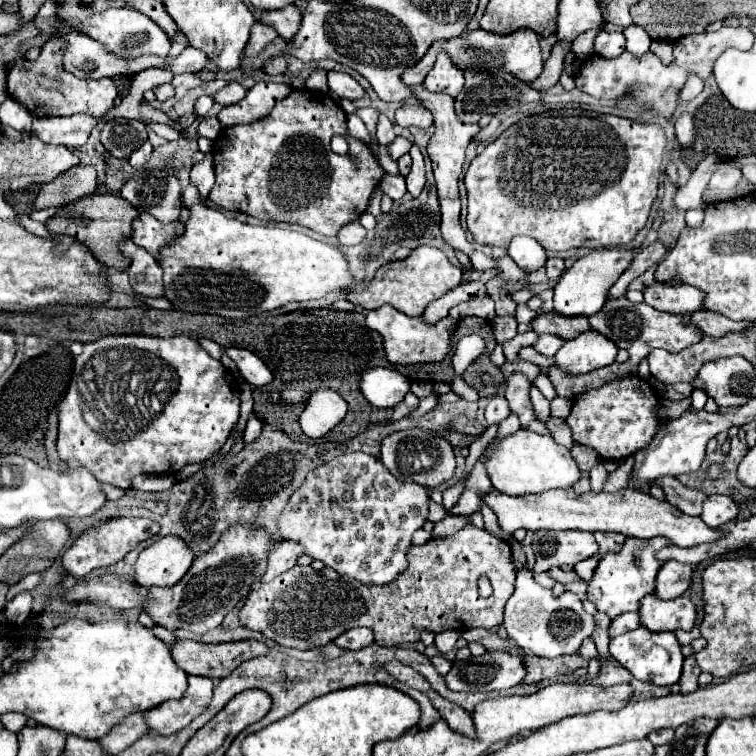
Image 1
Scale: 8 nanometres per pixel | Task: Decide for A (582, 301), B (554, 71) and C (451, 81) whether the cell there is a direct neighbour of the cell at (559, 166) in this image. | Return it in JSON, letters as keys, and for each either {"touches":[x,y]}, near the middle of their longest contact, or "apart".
{"A":{"touches":[605,247]},"B":"apart","C":"apart"}

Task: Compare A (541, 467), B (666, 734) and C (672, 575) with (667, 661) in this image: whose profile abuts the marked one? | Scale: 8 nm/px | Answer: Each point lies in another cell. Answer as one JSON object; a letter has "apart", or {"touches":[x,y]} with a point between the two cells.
{"A":"apart","B":"apart","C":"apart"}

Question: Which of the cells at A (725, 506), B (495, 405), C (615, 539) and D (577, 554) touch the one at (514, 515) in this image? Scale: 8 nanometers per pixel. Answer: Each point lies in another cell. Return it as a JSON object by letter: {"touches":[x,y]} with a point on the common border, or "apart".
{"A":{"touches":[706,523]},"B":"apart","C":{"touches":[611,531]},"D":{"touches":[564,530]}}

